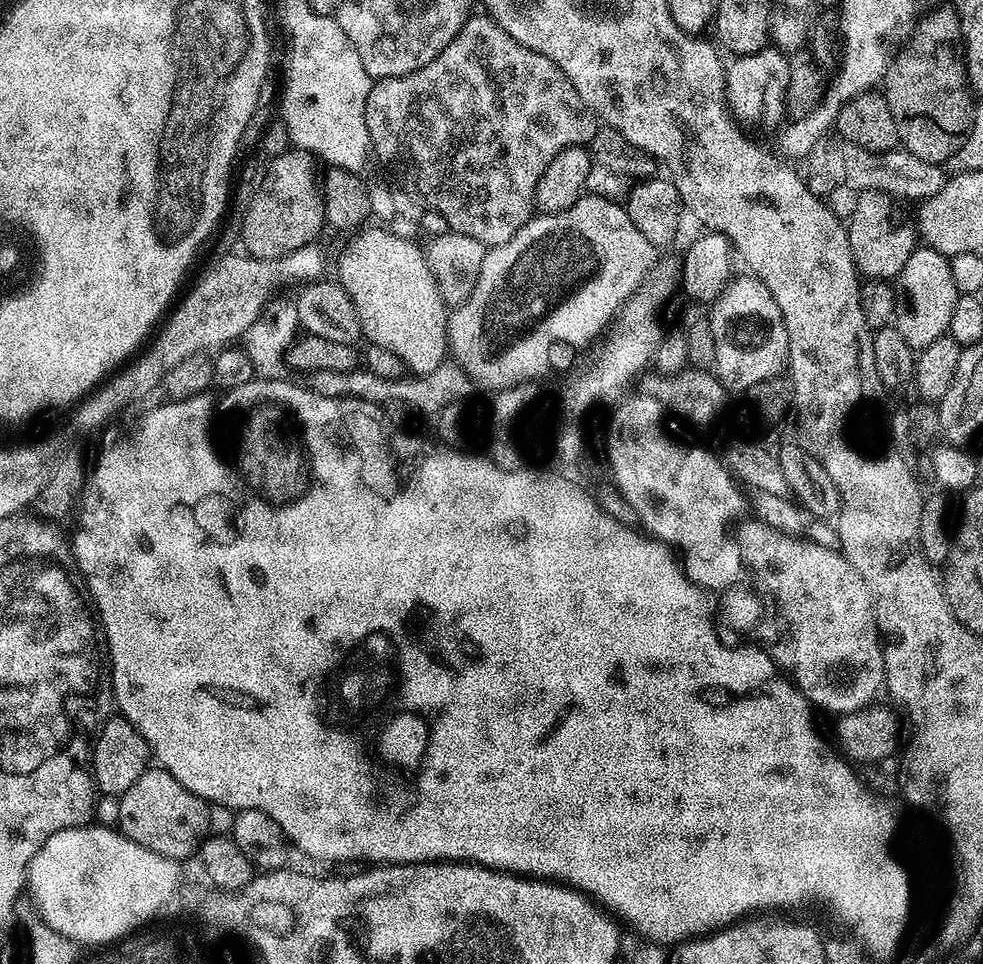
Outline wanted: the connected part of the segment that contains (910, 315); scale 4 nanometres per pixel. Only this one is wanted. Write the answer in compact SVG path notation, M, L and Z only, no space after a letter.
M927 246L913 247L910 258L906 258L902 270L894 278L894 291L894 325L911 349L930 346L930 342L947 333L958 295L949 257Z

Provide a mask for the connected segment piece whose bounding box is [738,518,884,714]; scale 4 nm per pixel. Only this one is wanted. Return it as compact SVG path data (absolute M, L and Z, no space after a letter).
M759 518L751 519L740 528L739 559L745 569L752 571L752 580L764 580L764 584L776 592L776 600L780 600L780 608L784 608L784 616L788 616L788 636L780 640L780 648L770 648L772 659L817 709L847 714L869 707L884 688L884 650L866 582L835 547L827 548L799 535L784 533Z

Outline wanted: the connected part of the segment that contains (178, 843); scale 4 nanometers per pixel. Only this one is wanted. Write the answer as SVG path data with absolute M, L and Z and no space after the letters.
M159 766L149 767L147 772L143 772L134 782L134 786L130 786L130 790L120 793L118 803L118 828L124 837L171 860L184 862L187 856L195 857L200 851L200 845L209 835L209 801L186 790L186 786L178 782L178 778Z

